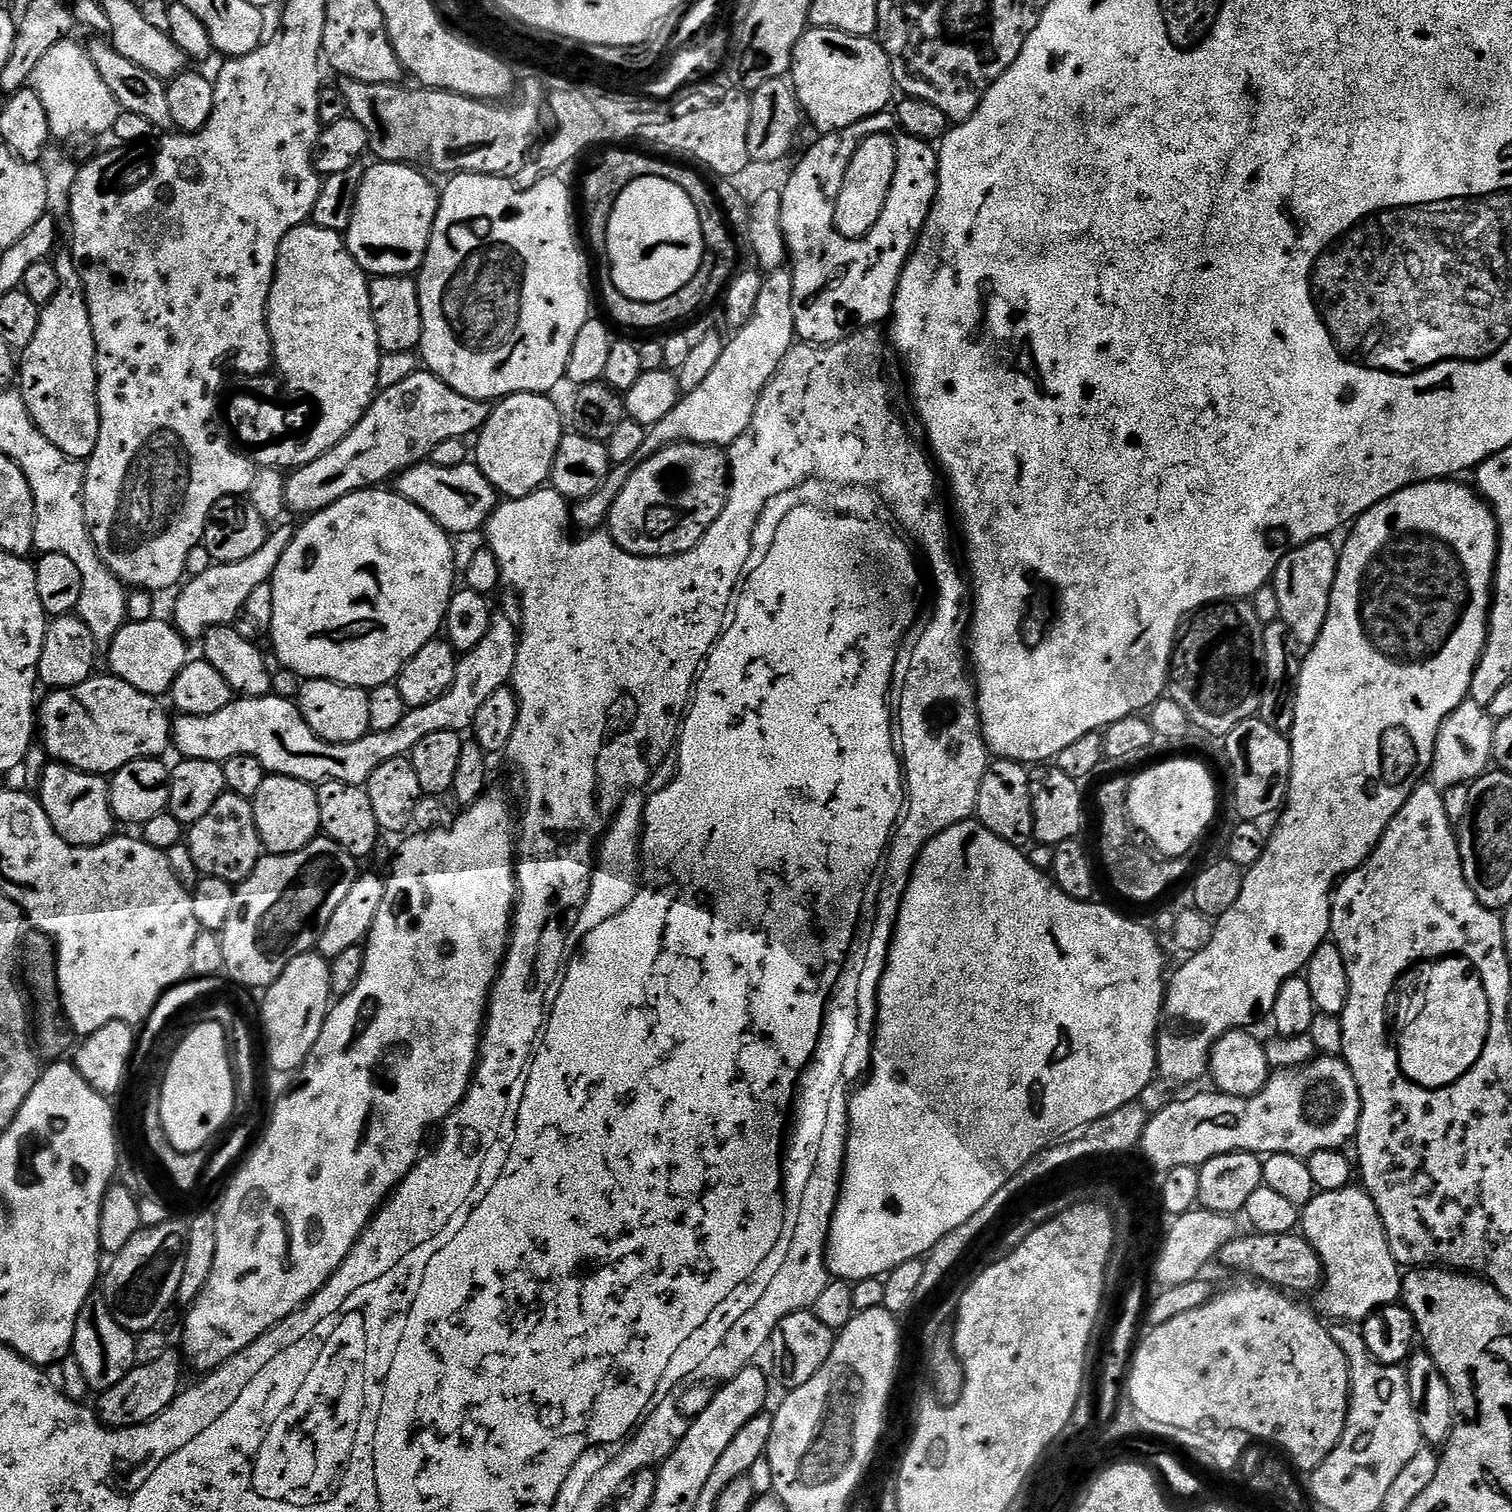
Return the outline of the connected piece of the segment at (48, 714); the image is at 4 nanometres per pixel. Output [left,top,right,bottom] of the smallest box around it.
[38,674,172,777]

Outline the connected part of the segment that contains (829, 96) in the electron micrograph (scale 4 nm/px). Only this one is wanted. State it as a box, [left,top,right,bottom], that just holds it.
[790,27,894,133]

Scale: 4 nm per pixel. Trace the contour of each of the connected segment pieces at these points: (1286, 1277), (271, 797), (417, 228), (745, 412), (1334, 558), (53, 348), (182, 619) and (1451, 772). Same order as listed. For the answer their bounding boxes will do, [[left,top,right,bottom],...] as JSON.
[[1218,1234,1324,1294],[252,775,321,856],[346,162,440,278],[641,266,797,457],[1270,538,1340,650],[18,251,100,462],[174,524,294,641],[1430,698,1494,789]]

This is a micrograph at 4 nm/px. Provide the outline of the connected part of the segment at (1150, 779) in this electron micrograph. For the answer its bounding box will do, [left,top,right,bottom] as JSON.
[1128,760,1216,858]

